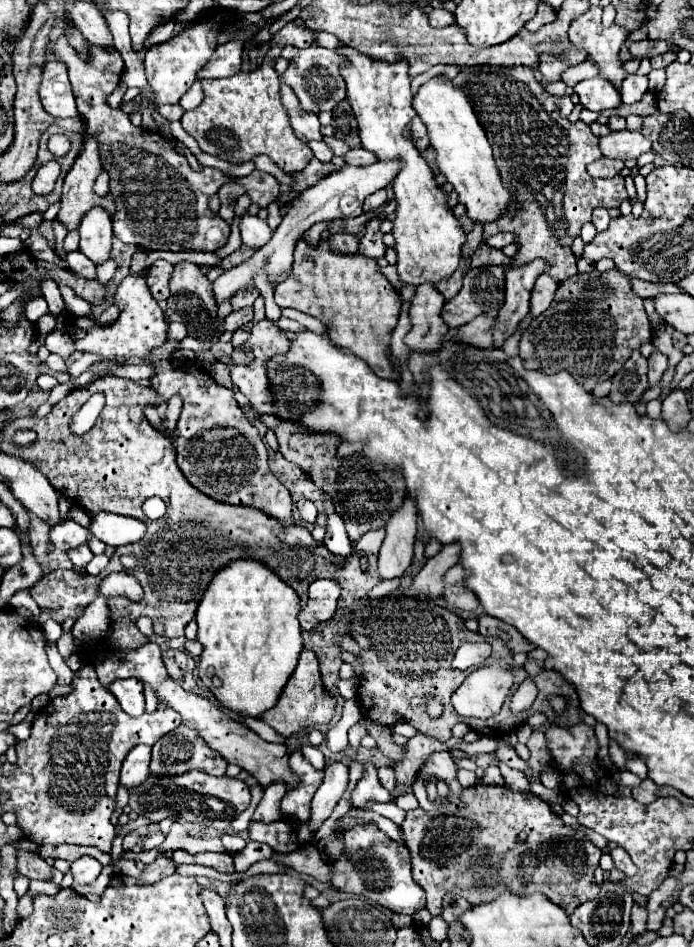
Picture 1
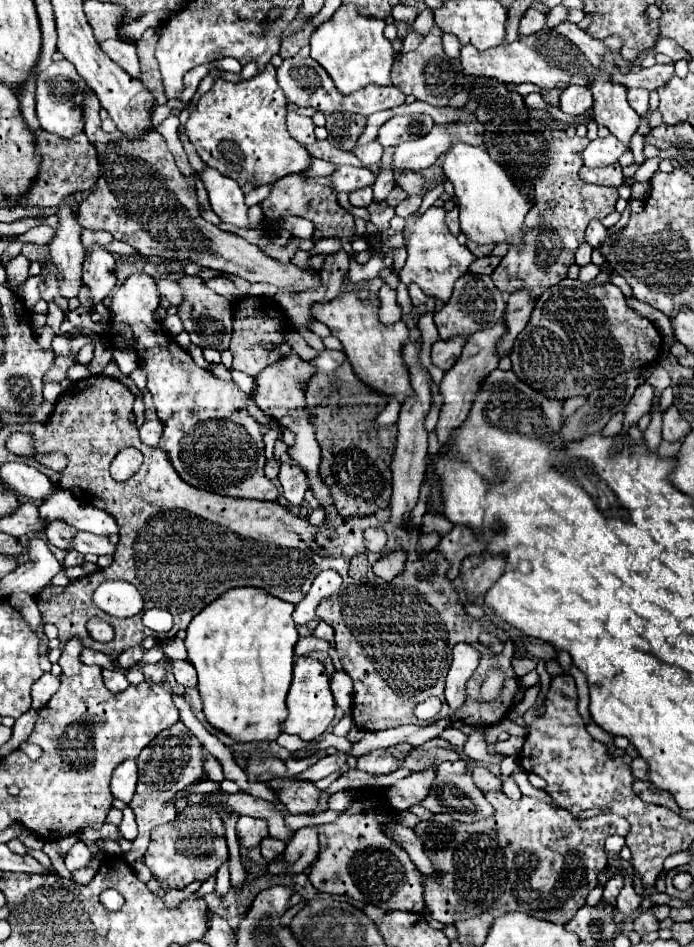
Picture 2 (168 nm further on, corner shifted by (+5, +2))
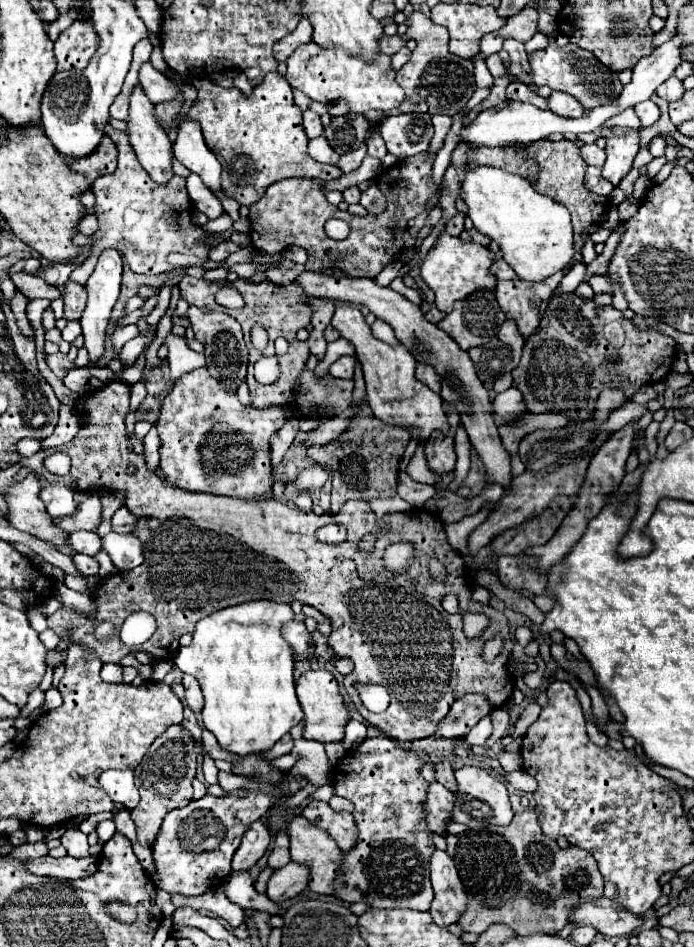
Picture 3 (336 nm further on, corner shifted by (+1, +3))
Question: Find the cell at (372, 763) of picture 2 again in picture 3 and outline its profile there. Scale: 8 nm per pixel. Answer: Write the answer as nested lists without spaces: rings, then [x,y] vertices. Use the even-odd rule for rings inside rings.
[[[377,735],[367,737],[339,763],[333,767],[335,795],[355,805],[357,841],[343,853],[339,875],[333,881],[335,897],[349,903],[365,901],[379,909],[407,907],[429,911],[433,901],[429,855],[435,847],[429,841],[431,833],[425,827],[425,811],[421,809],[427,787],[427,781],[419,775],[421,761],[417,761],[413,751],[397,747],[391,737]]]

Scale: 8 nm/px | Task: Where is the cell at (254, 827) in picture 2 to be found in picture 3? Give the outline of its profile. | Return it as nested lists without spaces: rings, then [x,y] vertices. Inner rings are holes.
[[[261,819],[255,821],[255,823],[245,831],[239,849],[235,851],[233,865],[231,865],[233,871],[245,871],[245,869],[253,867],[253,865],[263,857],[263,853],[267,851],[269,841],[271,841],[271,835],[269,835],[267,825],[265,825]]]

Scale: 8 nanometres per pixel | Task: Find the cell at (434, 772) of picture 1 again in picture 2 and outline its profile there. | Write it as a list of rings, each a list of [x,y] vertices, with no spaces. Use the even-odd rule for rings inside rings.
[[[457,760],[457,762],[443,762],[437,768],[437,778],[435,778],[435,788],[433,792],[421,802],[421,806],[425,806],[427,810],[435,812],[435,814],[451,814],[457,822],[477,822],[481,818],[493,816],[493,806],[485,800],[485,792],[481,788],[477,788],[477,784],[471,778],[471,772],[467,770],[467,762],[465,760]]]

